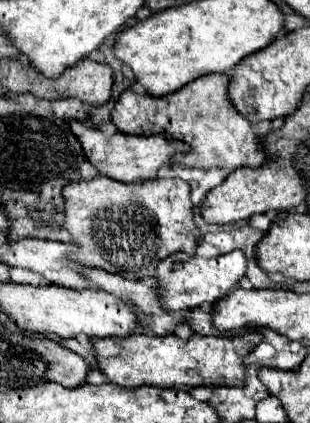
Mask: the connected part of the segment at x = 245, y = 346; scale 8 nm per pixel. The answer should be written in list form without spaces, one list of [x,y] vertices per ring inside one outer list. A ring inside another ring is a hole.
[[[132,334],[130,338],[96,338],[92,340],[98,352],[100,370],[110,378],[110,382],[138,388],[138,386],[158,386],[158,388],[196,388],[196,386],[244,386],[246,376],[246,356],[260,342],[256,336],[192,336],[182,340],[174,334],[170,336],[150,336]]]

